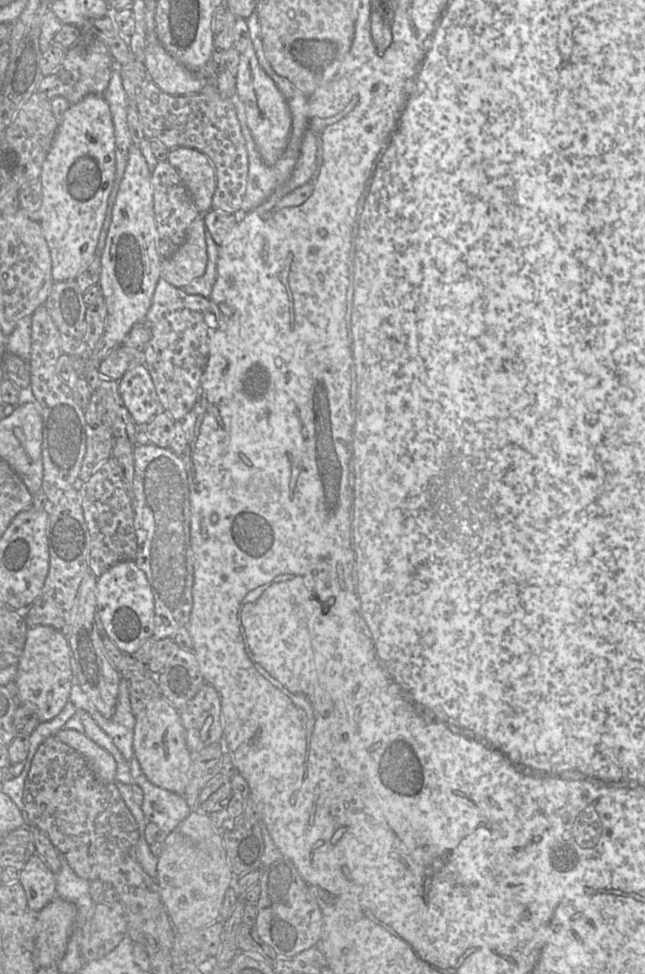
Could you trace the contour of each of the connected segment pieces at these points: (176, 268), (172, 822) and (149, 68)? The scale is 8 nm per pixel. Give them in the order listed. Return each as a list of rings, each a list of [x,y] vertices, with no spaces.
[[[201,215],[191,223],[183,244],[171,257],[162,260],[161,274],[166,281],[182,289],[204,274],[208,261],[206,232],[207,229]]]
[[[135,756],[130,760],[130,773],[134,783],[142,789],[143,802],[141,804],[141,809],[145,818],[149,822],[156,824],[163,834],[167,836],[178,826],[179,823],[188,817],[192,809],[182,795],[152,784],[144,775]]]
[[[146,37],[146,49],[145,49],[145,60],[144,66],[146,71],[148,72],[151,80],[165,93],[175,96],[188,95],[192,93],[199,92],[208,82],[207,76],[205,76],[204,72],[197,73],[189,70],[176,59],[174,59],[163,47],[163,45],[157,39],[157,42],[149,42],[147,43]]]

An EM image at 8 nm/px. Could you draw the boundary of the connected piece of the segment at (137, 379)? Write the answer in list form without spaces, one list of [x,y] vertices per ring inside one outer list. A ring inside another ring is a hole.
[[[145,364],[129,369],[118,381],[120,396],[133,421],[148,424],[162,407],[155,385]]]

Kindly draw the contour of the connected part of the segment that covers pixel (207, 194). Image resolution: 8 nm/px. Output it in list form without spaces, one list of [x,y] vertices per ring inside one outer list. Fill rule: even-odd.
[[[177,147],[169,150],[168,162],[179,173],[199,212],[211,210],[216,189],[216,171],[211,160],[196,149]]]

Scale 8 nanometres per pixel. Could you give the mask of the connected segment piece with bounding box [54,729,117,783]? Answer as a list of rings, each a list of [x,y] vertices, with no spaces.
[[[61,729],[54,736],[79,752],[98,778],[104,782],[115,783],[117,763],[108,751],[76,730]]]

